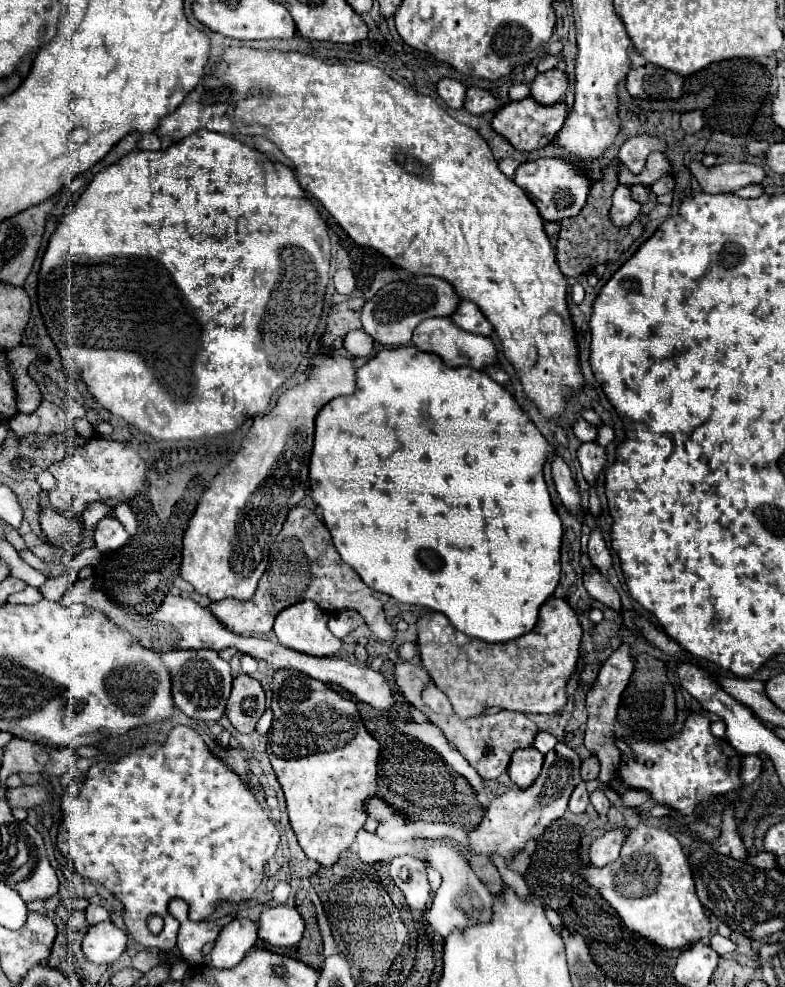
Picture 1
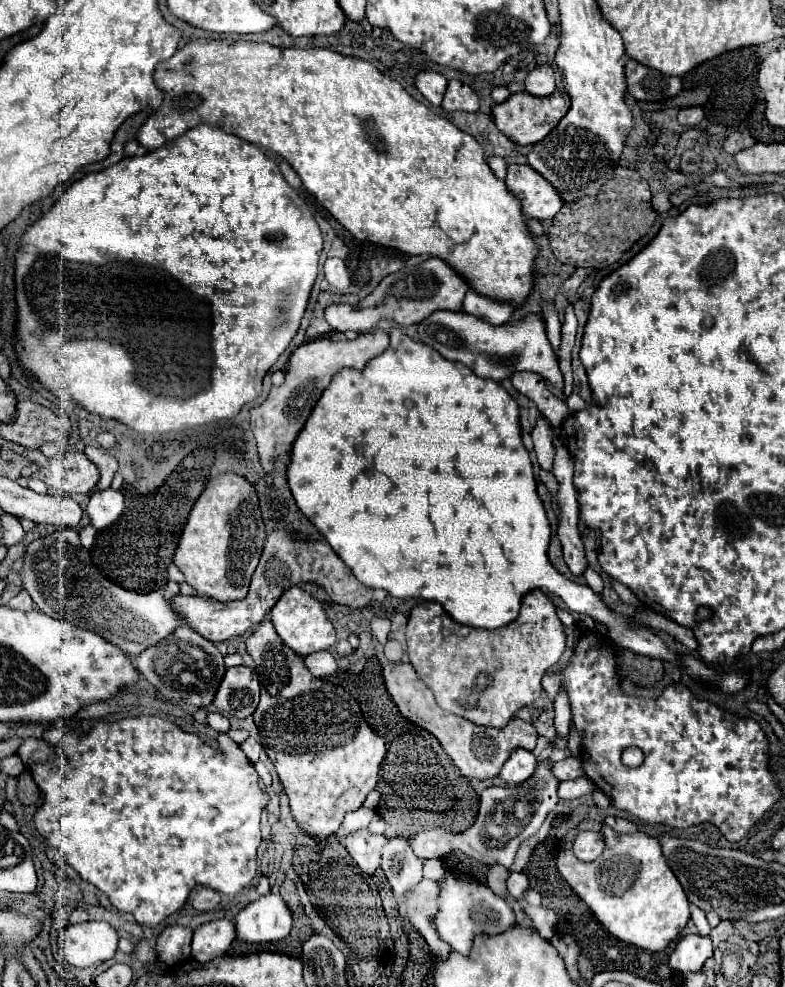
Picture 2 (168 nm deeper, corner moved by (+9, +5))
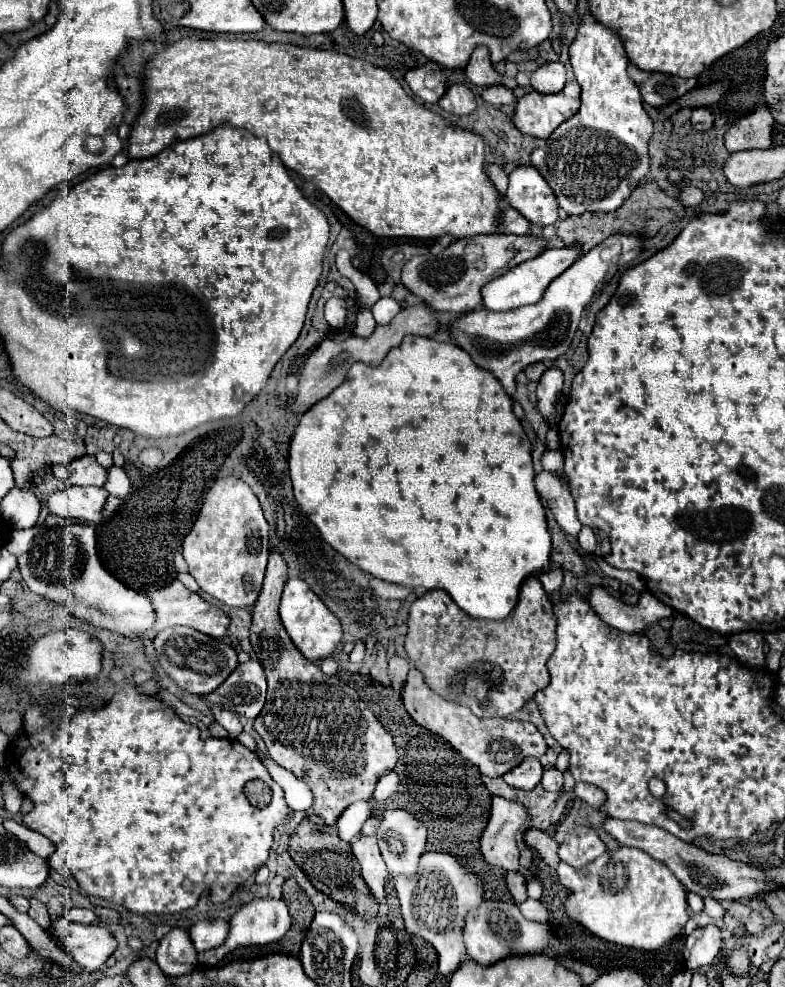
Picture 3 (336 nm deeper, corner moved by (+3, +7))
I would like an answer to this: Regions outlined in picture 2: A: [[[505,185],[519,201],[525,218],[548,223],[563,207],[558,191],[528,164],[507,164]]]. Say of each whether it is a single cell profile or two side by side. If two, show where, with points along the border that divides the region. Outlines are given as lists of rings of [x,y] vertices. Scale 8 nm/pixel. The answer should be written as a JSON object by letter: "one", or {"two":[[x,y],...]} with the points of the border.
{"A":"one"}

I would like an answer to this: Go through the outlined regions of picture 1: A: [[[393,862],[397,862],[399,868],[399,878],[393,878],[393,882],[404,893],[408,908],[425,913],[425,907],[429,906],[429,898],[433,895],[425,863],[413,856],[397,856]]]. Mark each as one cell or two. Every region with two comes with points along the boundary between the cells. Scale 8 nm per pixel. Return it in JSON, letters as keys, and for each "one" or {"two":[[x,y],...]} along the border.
{"A":"one"}

